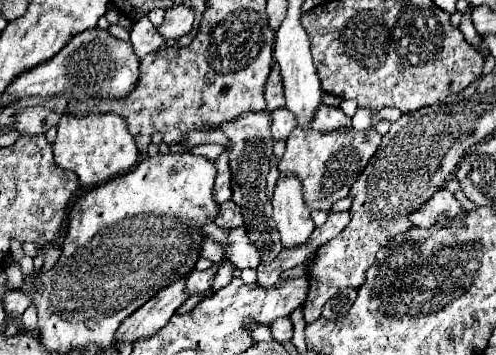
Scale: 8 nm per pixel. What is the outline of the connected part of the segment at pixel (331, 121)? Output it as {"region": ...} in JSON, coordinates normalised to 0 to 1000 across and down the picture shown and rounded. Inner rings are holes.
{"region":[[[647,290],[627,341],[627,363],[655,375],[655,369],[675,369],[683,358],[708,358],[708,335],[683,301]]]}

